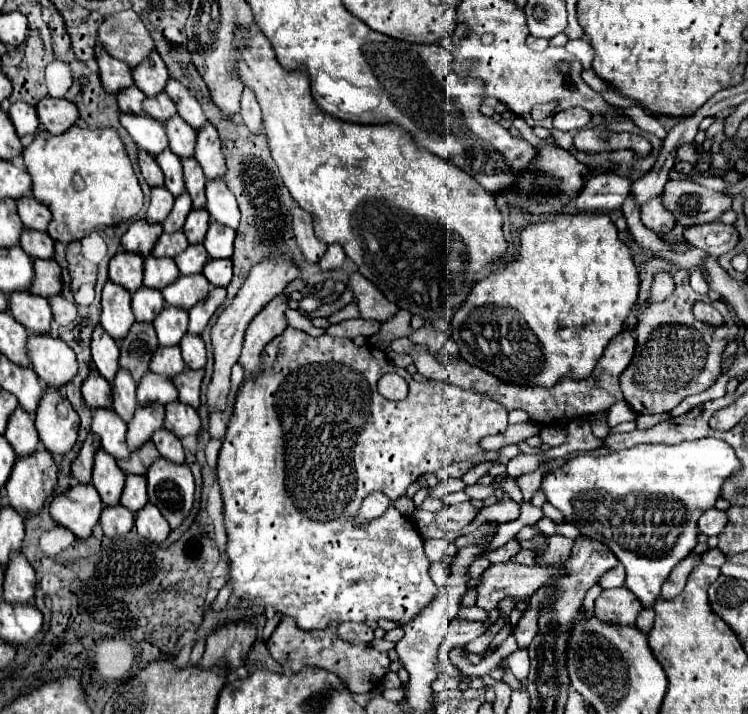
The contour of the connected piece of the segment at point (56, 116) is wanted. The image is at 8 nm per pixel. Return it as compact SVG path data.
M42 98L36 110L44 130L22 154L26 170L32 176L34 198L46 204L52 212L46 232L54 240L70 244L82 240L98 226L114 226L136 216L142 208L142 188L118 132L112 128L88 130L74 126L78 108L64 98Z

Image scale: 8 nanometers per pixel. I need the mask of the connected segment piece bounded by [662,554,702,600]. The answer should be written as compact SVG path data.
M690 554L690 556L686 556L686 558L672 570L672 574L668 576L668 580L664 582L664 586L662 586L662 598L666 598L666 600L676 598L676 596L684 590L686 580L688 580L688 574L690 574L698 564L702 564L702 556L700 556L700 554Z

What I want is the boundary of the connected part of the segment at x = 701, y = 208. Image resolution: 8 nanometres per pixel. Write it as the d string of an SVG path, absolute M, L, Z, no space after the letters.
M668 180L662 202L682 226L714 222L732 208L730 194L708 190L692 180Z

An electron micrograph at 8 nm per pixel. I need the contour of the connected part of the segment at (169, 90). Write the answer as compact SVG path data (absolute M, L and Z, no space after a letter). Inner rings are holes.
M168 78L168 86L164 90L172 98L172 102L176 104L178 114L190 126L194 126L194 130L198 130L206 122L206 116L204 116L200 104L198 104L198 100L192 96L192 92L186 90L186 86L182 86L180 82L176 82L174 78Z

